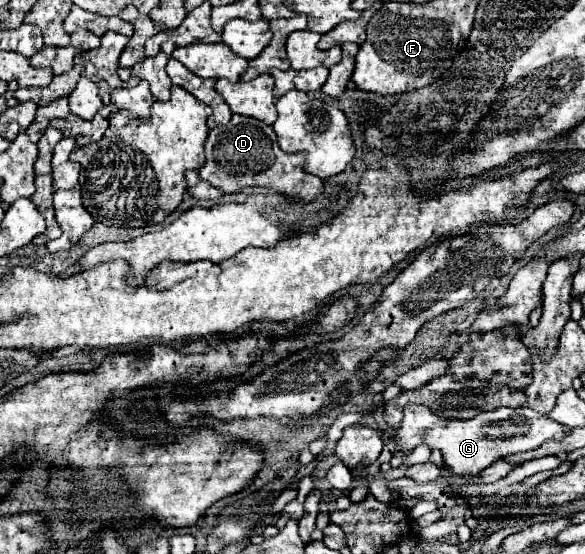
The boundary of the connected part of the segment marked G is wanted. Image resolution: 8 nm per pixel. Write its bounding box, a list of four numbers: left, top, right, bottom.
[391,404,569,476]

